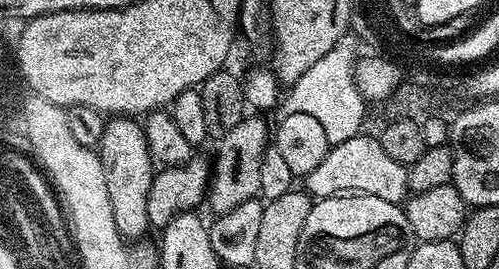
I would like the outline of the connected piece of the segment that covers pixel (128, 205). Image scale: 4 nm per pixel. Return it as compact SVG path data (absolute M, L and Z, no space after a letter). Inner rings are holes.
M120 115L106 120L99 156L103 167L103 179L107 179L107 199L111 199L115 225L119 227L122 237L132 239L143 236L147 231L150 232L147 201L155 174L155 162L147 147L142 122Z

